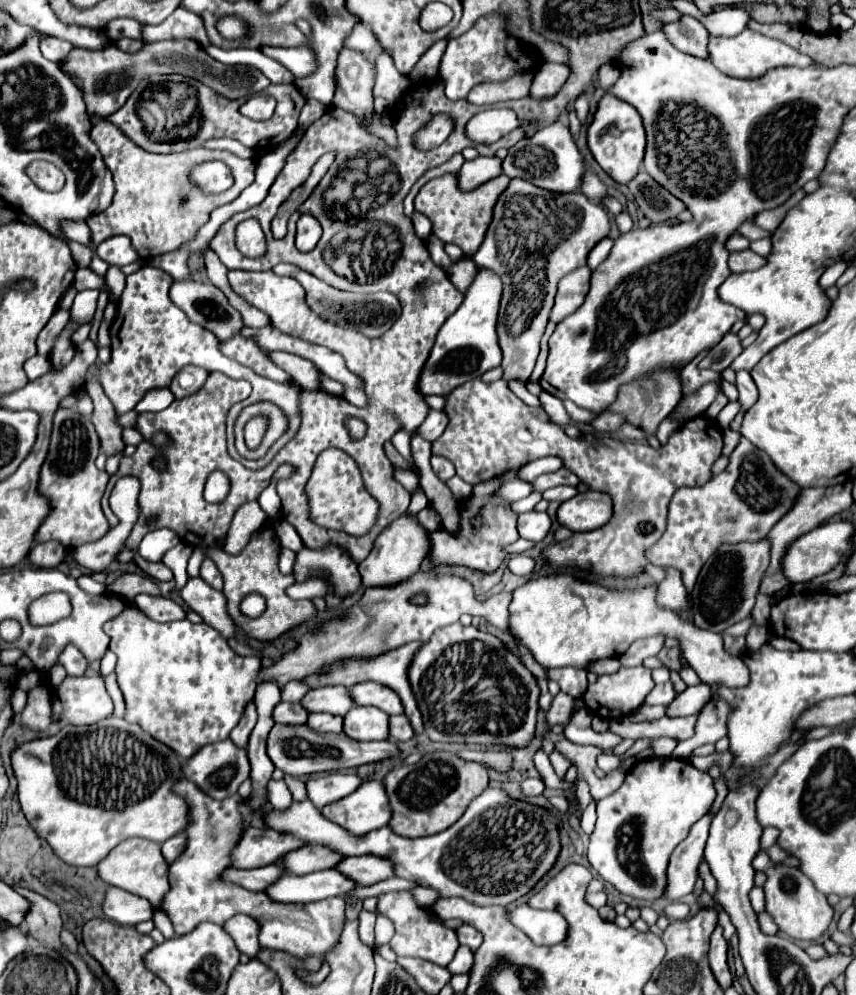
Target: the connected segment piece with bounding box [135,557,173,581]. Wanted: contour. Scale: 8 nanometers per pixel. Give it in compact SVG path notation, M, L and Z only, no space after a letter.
M135 557L135 563L137 563L147 575L155 577L157 581L169 581L169 579L173 579L173 573L171 573L169 567L165 567L163 563L149 563L149 561L141 559L141 557Z

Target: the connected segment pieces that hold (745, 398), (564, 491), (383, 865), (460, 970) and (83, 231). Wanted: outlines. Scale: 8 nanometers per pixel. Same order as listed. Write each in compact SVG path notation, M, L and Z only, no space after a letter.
M737 371L737 389L739 389L741 409L747 411L759 397L757 385L755 385L755 381L751 379L751 375L747 371Z
M555 487L555 489L547 489L543 493L543 499L545 501L559 501L559 503L563 503L563 501L571 499L573 495L577 495L575 487Z
M361 855L361 857L345 857L339 865L347 877L351 877L359 885L375 885L383 879L395 877L395 867L389 859L377 855Z
M459 947L457 949L457 953L455 953L455 957L447 966L447 969L452 974L463 974L469 973L469 969L471 969L471 965L473 965L473 953L469 951L469 947Z
M67 221L67 223L63 223L63 231L65 231L65 235L67 235L71 241L83 243L83 245L87 245L87 247L93 249L91 233L89 233L89 227L87 227L85 221Z

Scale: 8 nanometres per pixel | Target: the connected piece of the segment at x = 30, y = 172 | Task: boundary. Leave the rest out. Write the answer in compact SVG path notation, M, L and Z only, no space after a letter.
M44 160L30 163L26 173L40 189L48 192L61 190L66 181L65 175L59 168Z

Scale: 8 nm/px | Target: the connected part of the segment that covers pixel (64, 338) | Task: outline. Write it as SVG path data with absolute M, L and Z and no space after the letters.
M69 323L67 327L65 327L65 331L59 335L59 339L57 339L57 343L55 343L55 347L53 347L53 351L51 351L51 355L49 355L49 359L51 359L51 363L53 363L53 369L61 369L61 367L65 367L71 359L73 359L73 355L75 355L75 351L71 351L73 347L71 347L71 333L73 333L73 325Z

